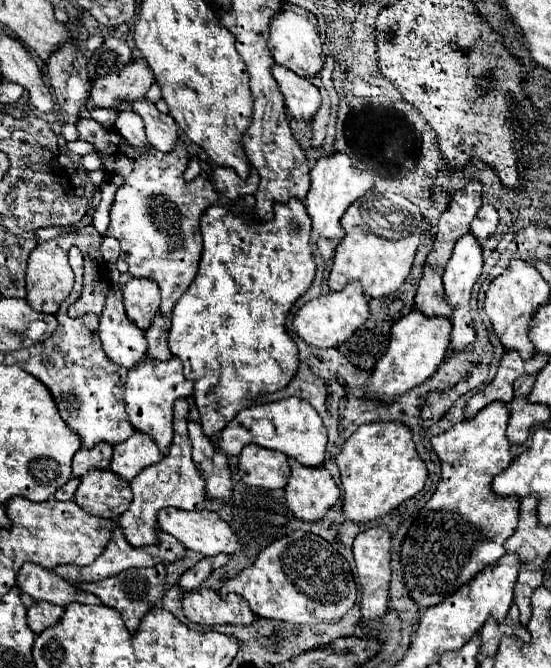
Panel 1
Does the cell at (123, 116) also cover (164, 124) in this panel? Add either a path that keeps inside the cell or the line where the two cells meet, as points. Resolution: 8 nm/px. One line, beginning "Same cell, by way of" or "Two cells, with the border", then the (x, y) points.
Two cells, with the border (132, 110), (134, 110), (136, 113), (139, 113), (140, 117), (142, 117), (142, 119), (144, 120), (146, 135), (149, 144), (151, 144), (151, 148)

